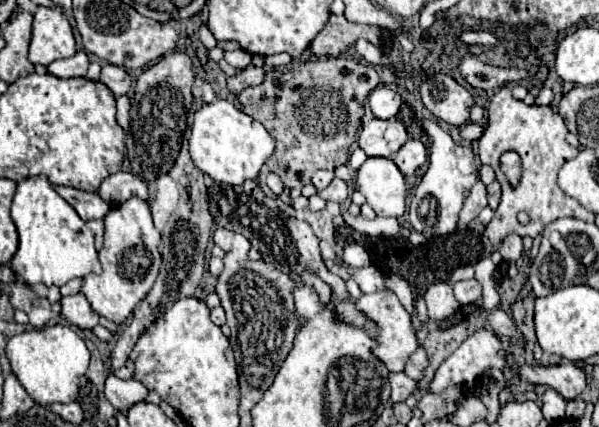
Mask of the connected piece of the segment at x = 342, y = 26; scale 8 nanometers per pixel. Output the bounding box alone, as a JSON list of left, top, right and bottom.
[312,16,382,58]

